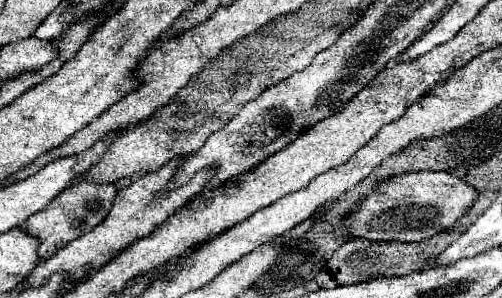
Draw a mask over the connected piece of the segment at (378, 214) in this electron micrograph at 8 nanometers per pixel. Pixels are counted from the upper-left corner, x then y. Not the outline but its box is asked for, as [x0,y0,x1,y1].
[341,170,477,242]

